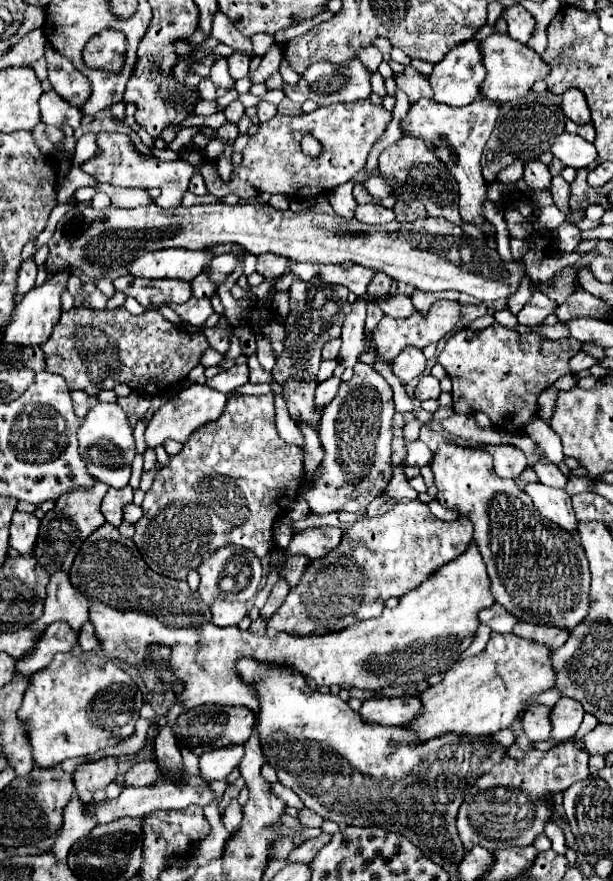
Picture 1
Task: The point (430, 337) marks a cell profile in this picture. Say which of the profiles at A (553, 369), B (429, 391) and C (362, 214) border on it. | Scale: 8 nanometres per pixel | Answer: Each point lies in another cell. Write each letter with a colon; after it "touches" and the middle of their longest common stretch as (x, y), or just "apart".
A: touches (448, 336)
B: apart
C: apart

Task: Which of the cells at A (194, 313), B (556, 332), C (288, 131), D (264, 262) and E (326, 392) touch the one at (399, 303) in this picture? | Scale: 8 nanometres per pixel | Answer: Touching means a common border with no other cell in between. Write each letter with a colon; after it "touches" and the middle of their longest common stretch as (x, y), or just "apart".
A: apart
B: apart
C: apart
D: apart
E: apart

